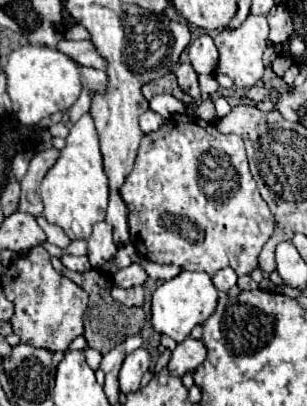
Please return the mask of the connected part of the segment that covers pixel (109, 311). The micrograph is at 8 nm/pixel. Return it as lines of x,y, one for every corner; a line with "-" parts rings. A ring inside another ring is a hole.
63,269
63,275
69,277
71,281
75,281
87,295
89,295
89,305
85,311
85,339
87,339
87,347
97,349
99,353
107,353
113,349
115,343
119,343
123,339
123,327
129,327
129,335
135,335
141,331
143,323
145,323
145,313
141,307
125,307
121,303
117,303
109,289
111,289
111,279
107,279
99,269
93,269
89,273
75,273
69,269

